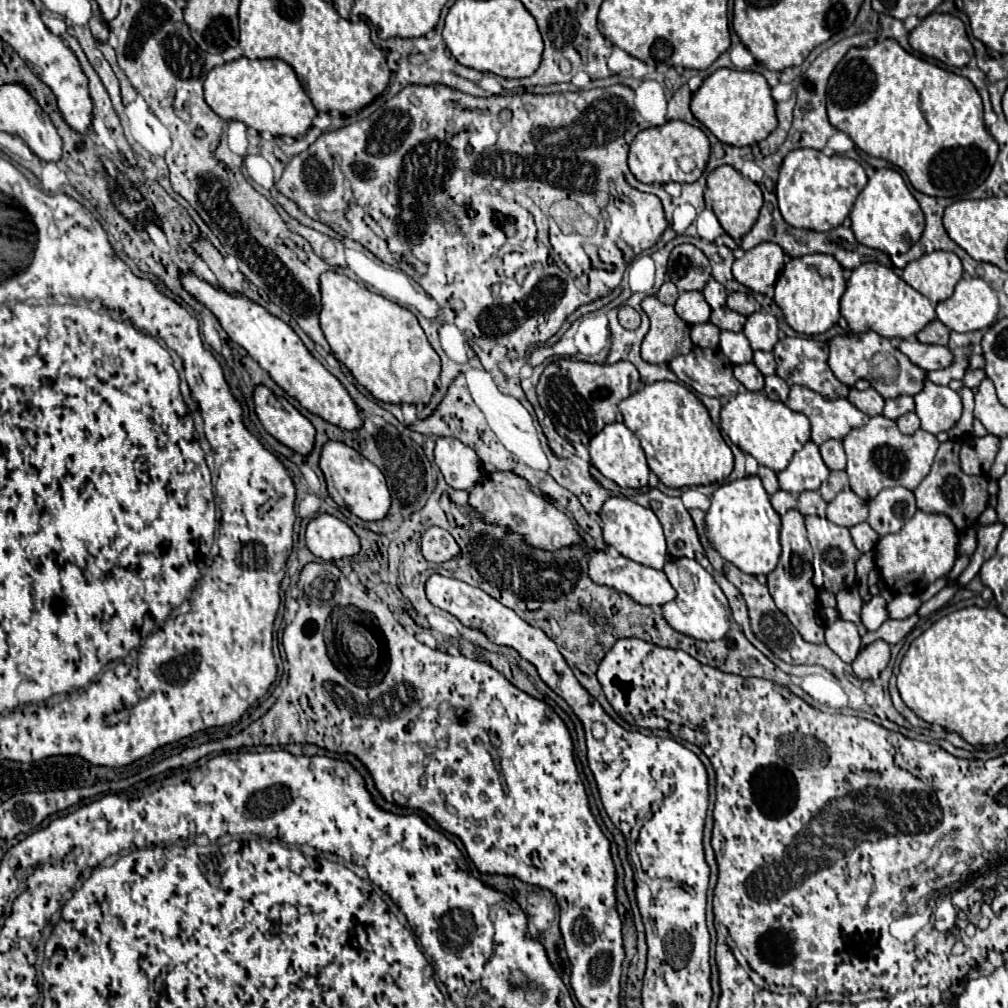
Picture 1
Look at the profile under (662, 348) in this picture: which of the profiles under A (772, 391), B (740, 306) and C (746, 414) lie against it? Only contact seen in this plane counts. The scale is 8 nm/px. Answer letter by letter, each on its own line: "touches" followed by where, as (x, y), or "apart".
A: apart
B: apart
C: apart

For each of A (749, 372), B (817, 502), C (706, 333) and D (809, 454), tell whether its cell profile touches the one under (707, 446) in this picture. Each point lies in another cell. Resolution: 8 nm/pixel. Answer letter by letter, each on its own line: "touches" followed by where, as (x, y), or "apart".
A: apart
B: apart
C: apart
D: apart

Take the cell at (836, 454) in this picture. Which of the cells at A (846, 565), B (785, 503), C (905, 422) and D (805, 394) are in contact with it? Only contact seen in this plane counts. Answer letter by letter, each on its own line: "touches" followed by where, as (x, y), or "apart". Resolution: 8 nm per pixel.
A: apart
B: apart
C: apart
D: touches (830, 439)

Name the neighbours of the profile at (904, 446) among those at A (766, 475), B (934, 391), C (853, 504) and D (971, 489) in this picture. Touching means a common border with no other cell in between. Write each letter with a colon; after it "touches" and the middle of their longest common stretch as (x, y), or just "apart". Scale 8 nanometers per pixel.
A: apart
B: touches (928, 431)
C: touches (857, 494)
D: touches (930, 467)

